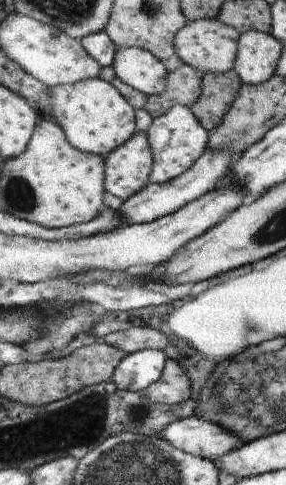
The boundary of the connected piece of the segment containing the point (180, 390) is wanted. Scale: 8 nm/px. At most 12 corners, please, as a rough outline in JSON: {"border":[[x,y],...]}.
{"border":[[167,357],[160,379],[145,387],[154,403],[180,405],[190,398],[190,378]]}

